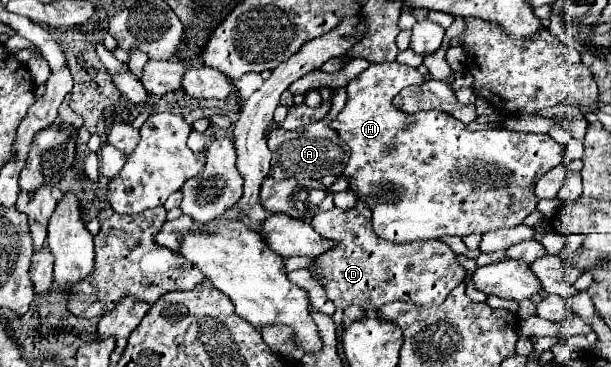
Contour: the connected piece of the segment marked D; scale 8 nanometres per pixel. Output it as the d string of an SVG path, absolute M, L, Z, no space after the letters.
M360 200L352 210L332 208L330 212L320 212L310 224L322 238L336 242L332 250L310 260L310 274L324 288L326 298L340 310L358 306L366 312L376 312L380 306L394 300L406 300L418 306L442 304L452 288L462 284L468 274L450 246L442 240L408 244L380 240L372 230L372 212L366 202Z

